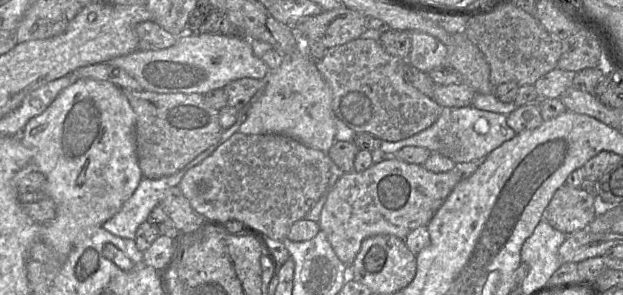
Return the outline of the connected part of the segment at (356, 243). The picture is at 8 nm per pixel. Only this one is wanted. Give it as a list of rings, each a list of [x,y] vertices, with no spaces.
[[[394,155],[373,164],[363,172],[344,173],[329,192],[319,220],[323,231],[340,261],[347,267],[354,262],[362,242],[376,235],[393,235],[402,240],[418,227],[427,226],[457,184],[453,171],[434,173],[423,165],[406,163]]]

